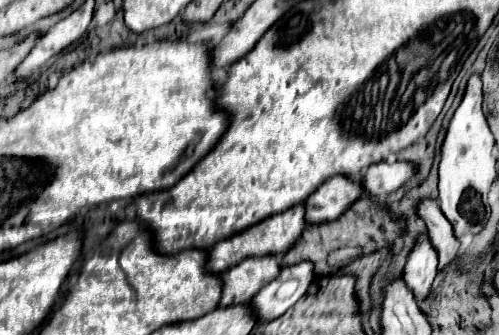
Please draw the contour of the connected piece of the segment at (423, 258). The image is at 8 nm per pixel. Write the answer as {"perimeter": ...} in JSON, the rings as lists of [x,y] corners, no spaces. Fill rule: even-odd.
{"perimeter":[[[418,235],[404,265],[404,283],[408,285],[408,289],[412,289],[418,303],[422,303],[428,297],[432,279],[436,277],[438,271],[436,267],[438,267],[436,249],[430,245],[426,235]]]}

